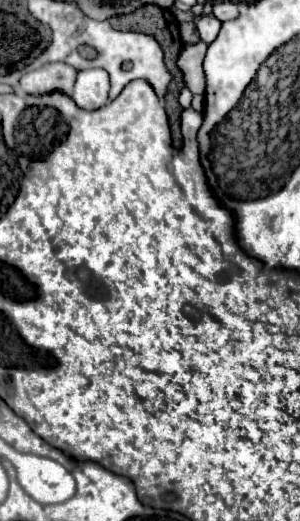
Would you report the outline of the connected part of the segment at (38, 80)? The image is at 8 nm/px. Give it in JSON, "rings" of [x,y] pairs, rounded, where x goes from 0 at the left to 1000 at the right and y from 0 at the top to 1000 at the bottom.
{"rings":[[[167,121],[67,152],[67,167],[93,182],[167,182],[167,175],[207,175],[240,182],[253,136],[213,121]]]}

